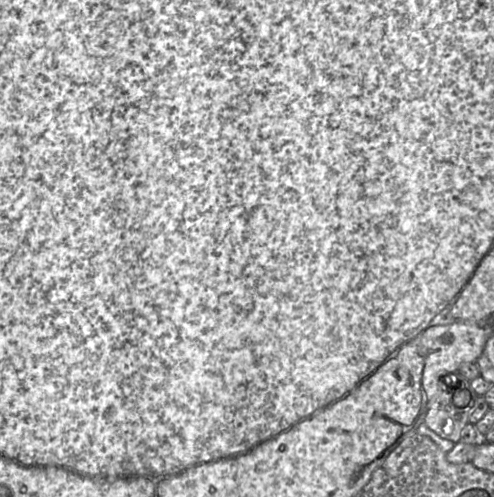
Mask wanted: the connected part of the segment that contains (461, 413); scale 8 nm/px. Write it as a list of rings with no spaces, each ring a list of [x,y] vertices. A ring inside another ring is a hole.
[[[458,371],[447,372],[440,377],[437,390],[428,401],[423,422],[440,437],[457,443],[477,397],[470,381],[463,375]],[[457,388],[465,388],[471,392],[471,404],[456,407],[452,403],[452,394]]]

